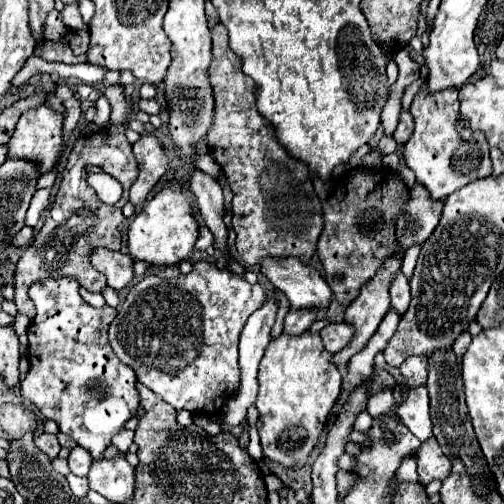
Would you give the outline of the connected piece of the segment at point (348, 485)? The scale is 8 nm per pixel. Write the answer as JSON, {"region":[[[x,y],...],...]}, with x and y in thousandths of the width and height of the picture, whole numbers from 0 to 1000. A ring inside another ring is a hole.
{"region":[[[673,933],[667,942],[667,952],[671,952],[671,980],[673,986],[683,986],[690,974],[698,968],[708,944],[690,933]]]}

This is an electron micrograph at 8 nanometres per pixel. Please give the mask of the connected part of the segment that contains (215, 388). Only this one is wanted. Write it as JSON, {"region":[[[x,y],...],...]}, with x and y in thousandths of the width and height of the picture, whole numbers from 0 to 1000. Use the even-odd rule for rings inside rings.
{"region":[[[409,516],[389,520],[381,540],[357,544],[353,552],[341,552],[341,556],[321,556],[321,552],[313,552],[313,548],[290,548],[286,556],[278,556],[270,567],[258,571],[254,587],[250,587],[246,599],[234,607],[234,627],[226,631],[226,639],[218,643],[218,655],[214,655],[214,663],[218,663],[218,687],[222,687],[226,702],[230,702],[246,722],[254,722],[254,726],[270,738],[278,762],[286,762],[290,770],[298,770],[306,782],[313,782],[325,798],[341,802],[349,813],[361,813],[361,810],[365,810],[365,813],[373,813],[373,817],[381,817],[381,821],[425,821],[425,817],[433,817],[433,813],[448,802],[452,790],[460,790],[460,786],[468,782],[468,770],[476,770],[472,671],[476,671],[476,659],[480,659],[480,651],[484,651],[492,627],[496,627],[504,615],[512,615],[524,595],[528,595],[528,583],[524,583],[524,575],[520,575],[516,563],[492,563],[484,552],[464,552],[464,544],[452,544],[448,532],[433,532],[425,520],[409,520]],[[266,651],[270,651],[270,663],[274,663],[274,667],[286,667],[286,671],[290,671],[290,690],[266,675]]]}

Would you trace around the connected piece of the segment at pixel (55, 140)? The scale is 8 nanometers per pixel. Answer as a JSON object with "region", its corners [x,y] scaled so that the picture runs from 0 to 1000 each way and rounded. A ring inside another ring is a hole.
{"region":[[[91,206],[52,218],[16,282],[20,313],[56,313],[95,341],[115,313],[123,290],[123,230]]]}

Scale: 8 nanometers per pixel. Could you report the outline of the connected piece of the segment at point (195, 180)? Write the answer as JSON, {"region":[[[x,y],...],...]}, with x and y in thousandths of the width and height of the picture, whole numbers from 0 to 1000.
{"region":[[[401,337],[397,341],[381,341],[381,353],[377,353],[377,377],[389,393],[389,405],[393,405],[393,417],[401,425],[401,437],[405,444],[417,452],[417,460],[425,464],[429,472],[429,492],[456,508],[456,496],[452,496],[452,452],[444,444],[444,385],[440,385],[440,369],[413,345],[405,345]]]}

